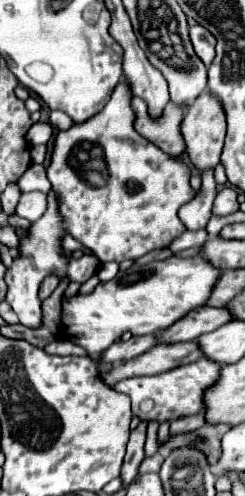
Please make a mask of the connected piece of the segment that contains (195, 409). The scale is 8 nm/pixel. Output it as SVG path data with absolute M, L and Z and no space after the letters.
M202 358L194 364L178 366L174 370L168 370L168 372L162 372L162 374L156 374L156 376L126 378L122 382L116 382L114 390L130 396L132 412L134 412L134 416L138 416L142 420L156 420L156 422L176 420L176 418L198 414L198 412L204 410L204 404L202 404L204 390L214 386L214 382L218 380L218 370L220 368L222 366L218 366L216 362L210 362L208 358Z

